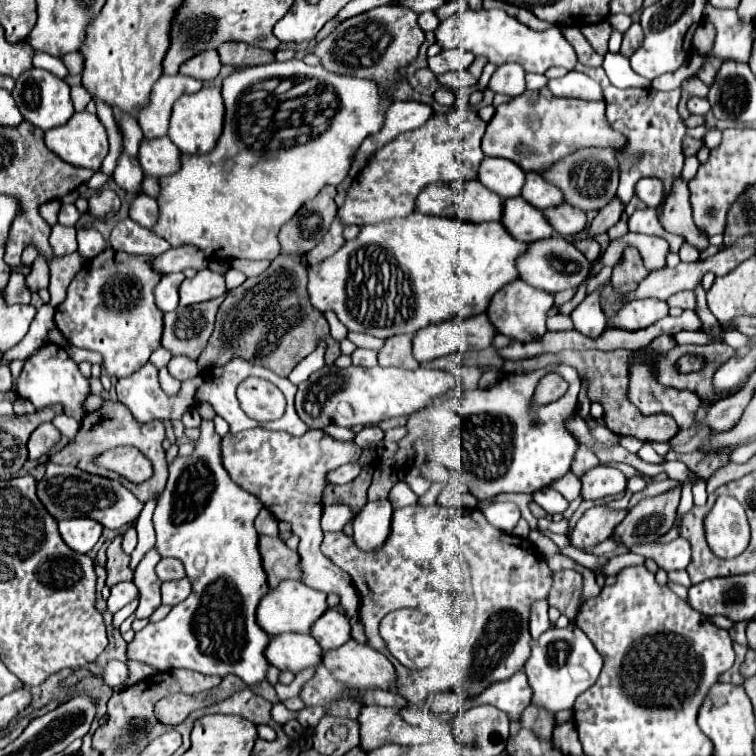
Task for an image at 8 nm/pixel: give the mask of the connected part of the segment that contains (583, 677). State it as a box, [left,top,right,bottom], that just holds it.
[525,623,603,711]

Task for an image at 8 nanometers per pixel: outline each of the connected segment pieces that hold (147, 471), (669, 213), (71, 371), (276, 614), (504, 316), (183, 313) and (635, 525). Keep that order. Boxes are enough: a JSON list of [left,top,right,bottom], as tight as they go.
[[99,447,153,483],[663,181,709,251],[17,345,89,423],[257,581,329,635],[487,279,555,341],[161,299,221,359],[615,485,681,547]]

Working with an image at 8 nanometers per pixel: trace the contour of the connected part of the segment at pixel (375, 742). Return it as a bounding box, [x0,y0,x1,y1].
[359,705,427,751]

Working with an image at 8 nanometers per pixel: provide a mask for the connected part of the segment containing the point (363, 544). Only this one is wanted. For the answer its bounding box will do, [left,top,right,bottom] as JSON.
[353,501,393,553]

